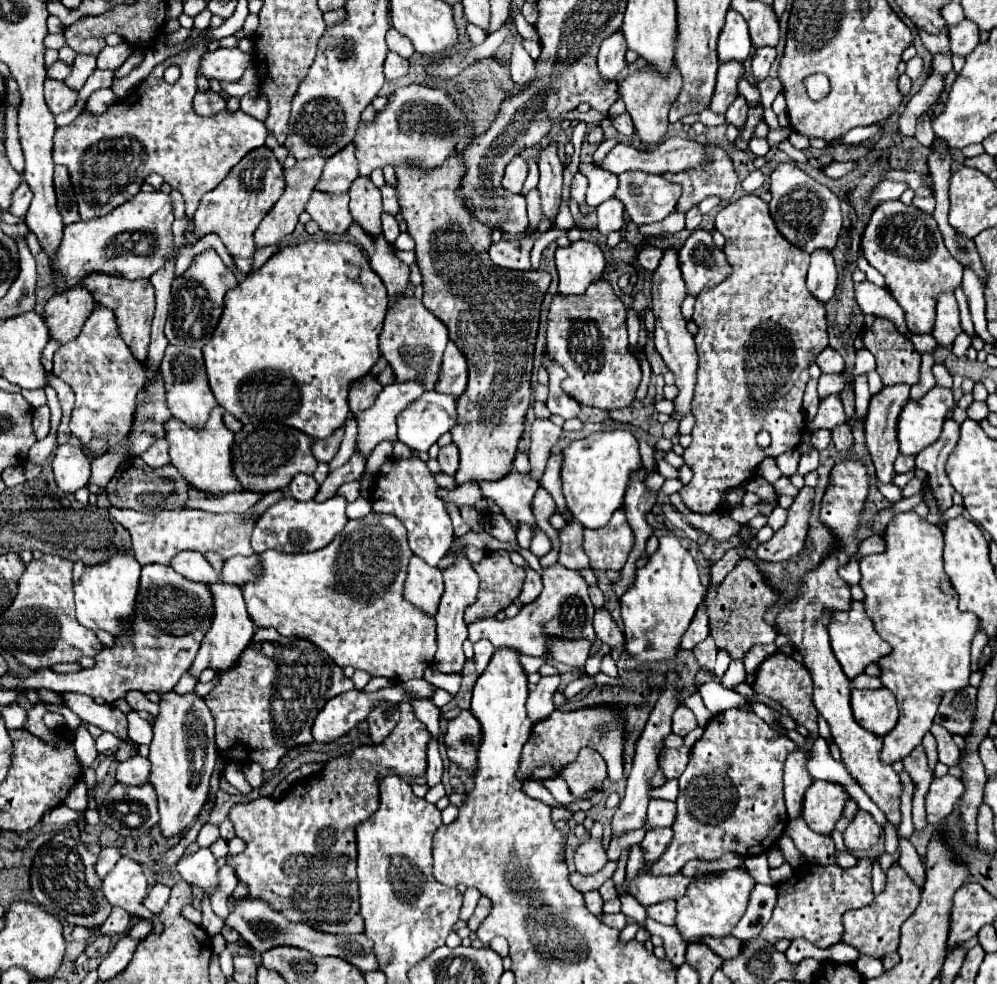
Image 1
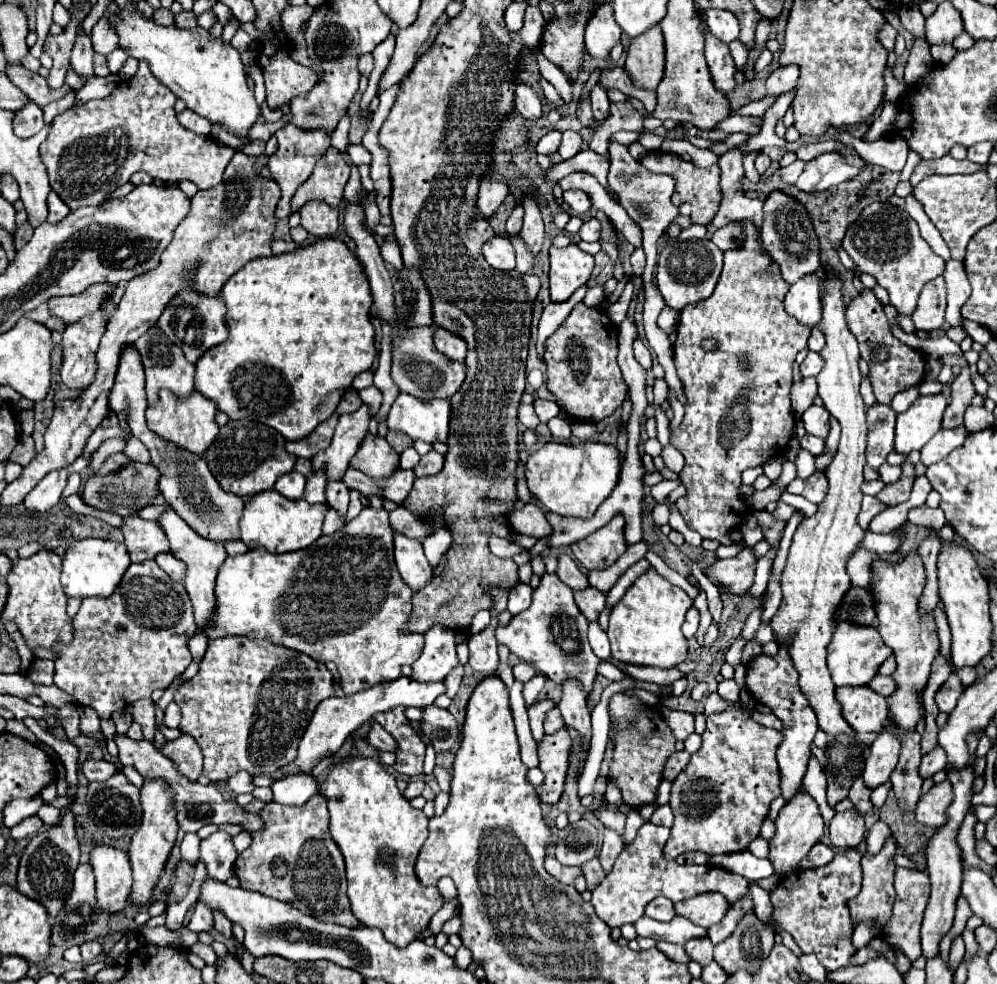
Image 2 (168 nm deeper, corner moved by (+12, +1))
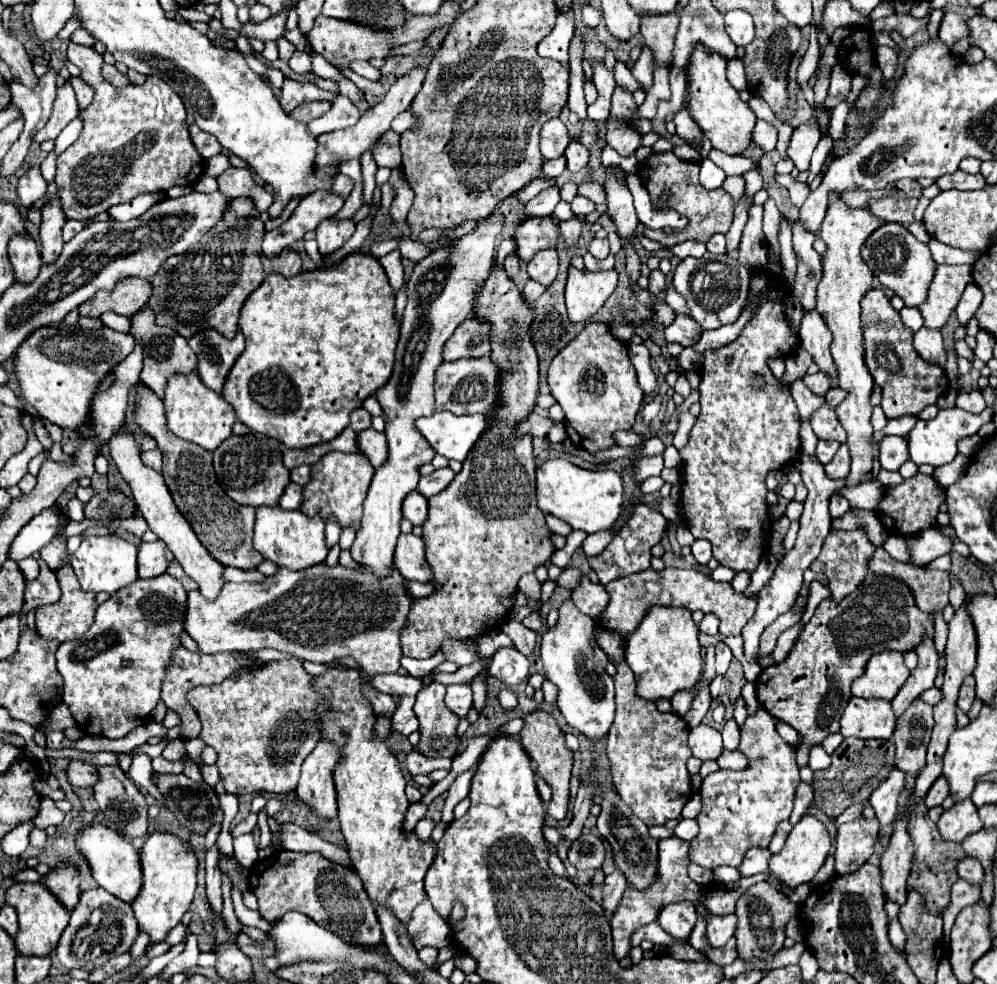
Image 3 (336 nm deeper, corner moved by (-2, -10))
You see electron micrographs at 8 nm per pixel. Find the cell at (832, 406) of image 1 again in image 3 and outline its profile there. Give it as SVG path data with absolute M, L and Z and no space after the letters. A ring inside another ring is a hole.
M842 444L840 450L836 452L834 460L826 464L828 477L831 479L844 479L850 472L850 456L848 456L848 446Z

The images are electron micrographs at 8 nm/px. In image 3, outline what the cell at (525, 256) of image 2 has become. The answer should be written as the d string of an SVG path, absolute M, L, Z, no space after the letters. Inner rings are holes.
M528 280L526 282L526 286L524 286L524 292L522 292L522 296L524 296L524 302L526 304L532 304L532 302L536 302L542 294L544 294L544 290L546 288L540 288L536 282L532 282L532 280Z

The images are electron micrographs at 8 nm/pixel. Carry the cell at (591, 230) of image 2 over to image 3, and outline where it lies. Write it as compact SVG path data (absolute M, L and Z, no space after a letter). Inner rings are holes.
M594 238L594 240L590 242L590 246L588 246L588 252L590 252L594 258L604 260L604 258L610 254L610 250L608 250L608 240L606 240L606 238L604 238L604 240Z

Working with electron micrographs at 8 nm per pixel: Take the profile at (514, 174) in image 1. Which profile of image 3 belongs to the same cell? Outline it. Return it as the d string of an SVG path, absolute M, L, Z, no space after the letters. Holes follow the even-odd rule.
M494 212L490 218L480 222L472 236L464 236L450 246L436 248L430 256L420 260L410 276L408 304L402 318L394 372L388 384L376 392L376 400L380 402L386 418L384 434L388 440L388 458L382 466L376 468L368 496L364 500L362 530L356 534L356 540L350 548L352 558L362 566L368 566L376 578L390 576L392 554L396 538L400 536L402 502L412 490L416 490L420 480L420 466L430 464L436 454L428 440L424 440L424 436L418 432L414 422L436 412L434 374L444 362L442 348L454 334L454 328L470 316L474 300L490 276L494 266L494 240L500 234L502 224L504 216Z

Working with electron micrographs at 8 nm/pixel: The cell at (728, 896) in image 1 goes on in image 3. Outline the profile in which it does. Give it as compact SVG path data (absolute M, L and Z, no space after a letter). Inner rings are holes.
M708 914L708 944L712 948L722 948L732 936L734 936L734 930L736 930L736 916L730 914L730 916L712 916Z

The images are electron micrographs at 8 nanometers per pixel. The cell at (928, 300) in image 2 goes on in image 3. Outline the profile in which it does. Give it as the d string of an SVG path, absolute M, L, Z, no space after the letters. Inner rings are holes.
M936 266L936 274L928 288L928 298L918 306L926 320L924 326L942 328L956 310L968 282L972 282L972 266Z

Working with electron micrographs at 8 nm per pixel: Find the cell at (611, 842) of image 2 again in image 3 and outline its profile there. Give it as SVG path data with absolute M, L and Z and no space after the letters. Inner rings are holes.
M620 872L606 876L604 886L602 886L602 908L608 914L608 918L616 912L626 888L628 888L628 880L624 880L624 876L620 876Z

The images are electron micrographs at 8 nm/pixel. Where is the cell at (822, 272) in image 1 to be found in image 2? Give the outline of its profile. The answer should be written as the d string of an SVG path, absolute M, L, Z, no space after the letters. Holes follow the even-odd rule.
M810 273L800 277L786 295L786 311L804 325L814 327L822 319L822 275Z

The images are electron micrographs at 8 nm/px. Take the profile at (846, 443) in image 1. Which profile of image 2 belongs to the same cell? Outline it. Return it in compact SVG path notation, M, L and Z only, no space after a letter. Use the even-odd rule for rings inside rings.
M818 405L808 407L804 411L804 415L802 415L802 421L804 421L806 431L810 435L816 435L820 439L826 439L828 437L828 431L830 431L830 427L828 427L828 415L830 413L826 411L826 407L818 407Z

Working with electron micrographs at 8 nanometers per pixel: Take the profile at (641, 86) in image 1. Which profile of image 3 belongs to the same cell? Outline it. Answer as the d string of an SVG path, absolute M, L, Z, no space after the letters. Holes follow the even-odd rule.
M670 12L664 16L662 14L642 16L640 32L646 40L646 46L650 46L656 56L656 66L670 66L678 24L680 24L678 12Z

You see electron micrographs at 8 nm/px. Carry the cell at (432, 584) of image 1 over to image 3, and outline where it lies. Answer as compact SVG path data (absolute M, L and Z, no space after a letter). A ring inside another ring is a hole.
M400 534L396 552L394 552L396 570L408 578L418 582L430 582L432 570L424 558L424 540L414 534Z

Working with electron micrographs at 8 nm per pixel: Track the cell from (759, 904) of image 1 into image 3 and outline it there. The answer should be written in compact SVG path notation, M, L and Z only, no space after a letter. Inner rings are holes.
M728 940L728 944L724 948L712 948L712 946L706 946L704 950L700 950L702 956L706 960L710 960L712 964L716 966L728 966L732 964L736 958L738 958L738 952L736 952L736 940Z

